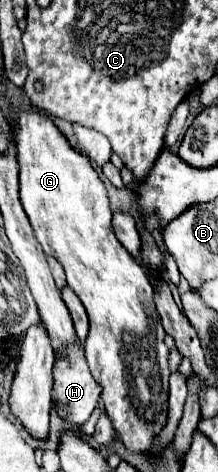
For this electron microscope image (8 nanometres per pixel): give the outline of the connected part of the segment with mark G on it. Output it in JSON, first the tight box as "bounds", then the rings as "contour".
{"bounds":[16,95,168,453],"contour":[[[24,95],[24,101],[18,111],[18,129],[16,129],[16,149],[20,165],[20,201],[34,227],[36,239],[42,245],[46,255],[52,255],[66,273],[68,287],[80,297],[86,307],[90,333],[84,343],[84,352],[88,367],[96,381],[102,385],[102,401],[106,413],[110,415],[114,429],[118,431],[120,441],[132,453],[144,453],[152,439],[160,433],[166,423],[168,413],[168,347],[164,345],[164,329],[158,321],[154,309],[152,283],[146,279],[146,273],[138,261],[124,249],[112,231],[112,211],[108,207],[106,187],[90,165],[90,159],[76,151],[54,121],[30,103]]]}

